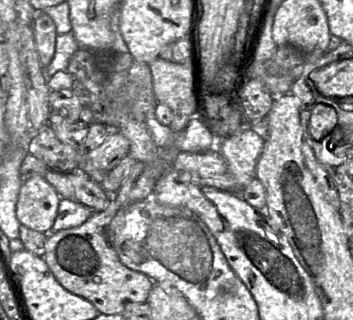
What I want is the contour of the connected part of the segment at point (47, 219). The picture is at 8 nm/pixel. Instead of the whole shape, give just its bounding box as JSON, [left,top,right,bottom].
[16,176,61,234]

